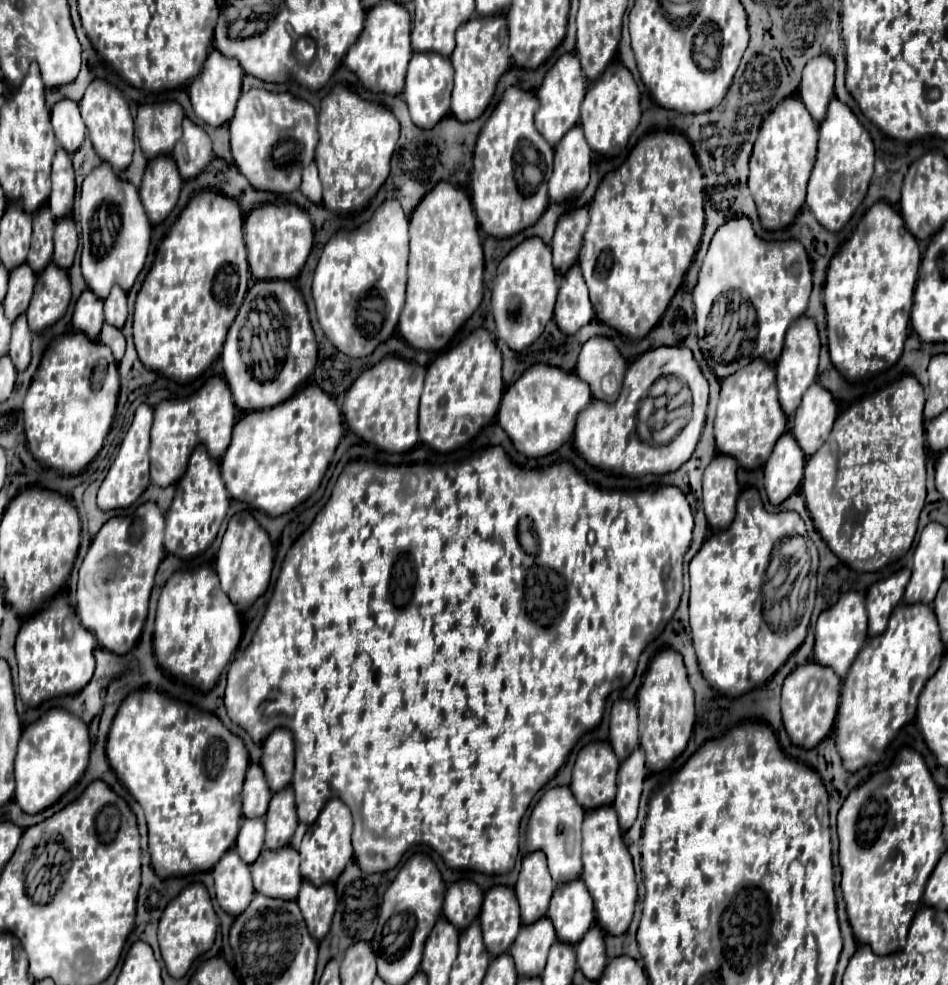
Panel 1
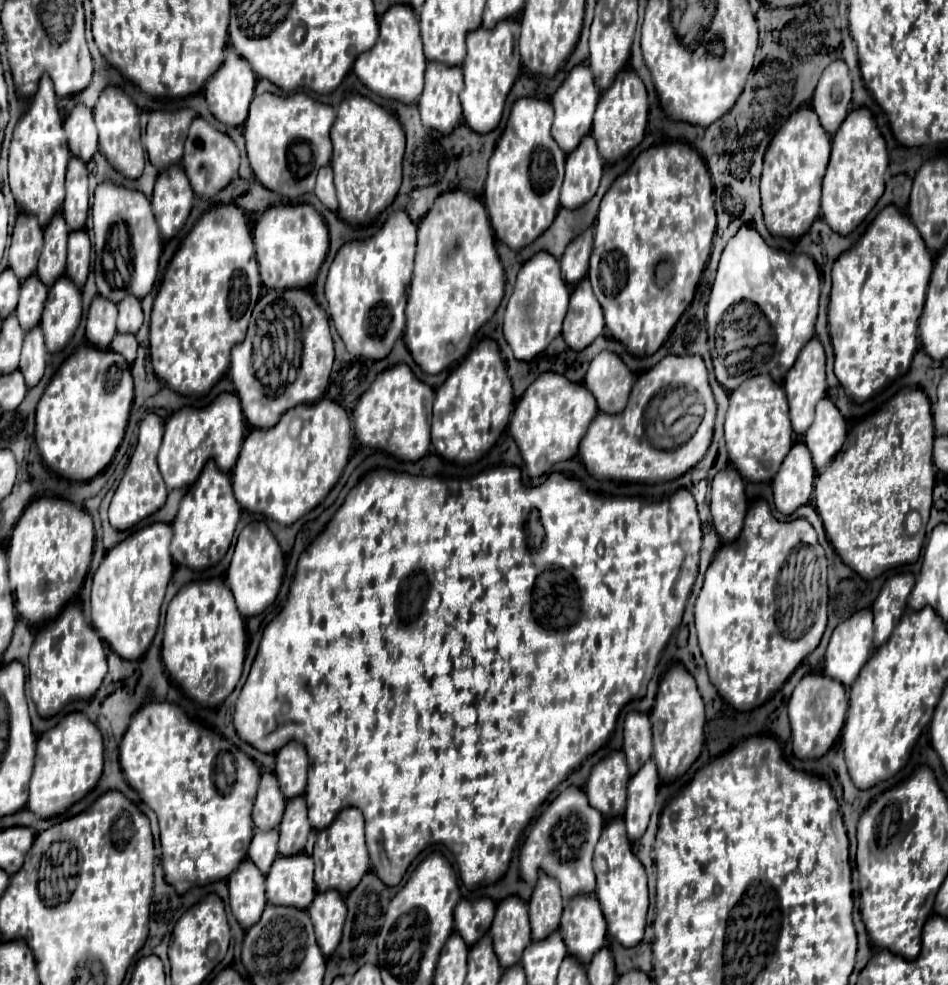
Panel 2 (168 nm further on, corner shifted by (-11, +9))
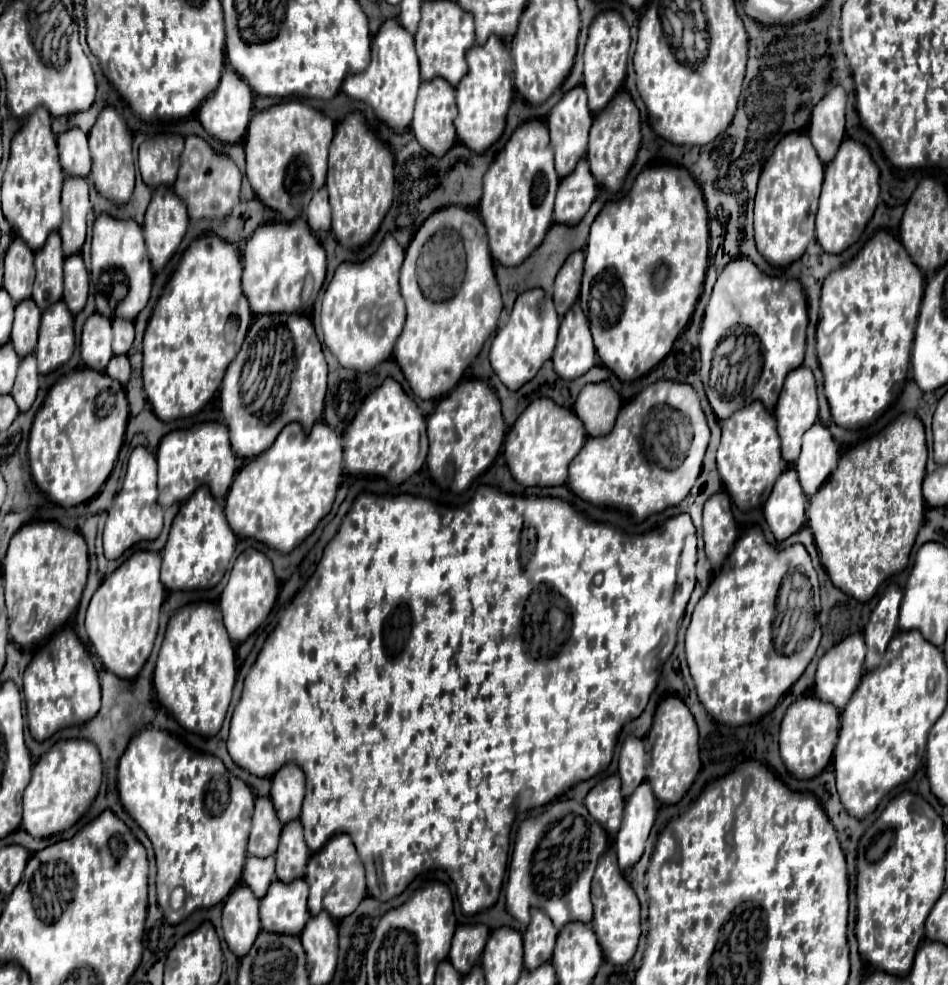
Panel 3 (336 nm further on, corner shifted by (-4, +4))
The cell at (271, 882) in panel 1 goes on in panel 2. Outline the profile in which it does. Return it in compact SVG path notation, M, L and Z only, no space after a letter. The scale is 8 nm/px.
M293 854L291 858L277 856L265 878L267 900L271 904L309 908L315 896L313 862L307 854Z

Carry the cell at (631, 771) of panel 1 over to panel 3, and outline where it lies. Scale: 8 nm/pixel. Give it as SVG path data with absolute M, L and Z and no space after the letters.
M644 781L626 801L622 827L614 841L620 871L634 867L642 857L646 839L656 821L656 813L658 813L658 801L652 795L650 783Z

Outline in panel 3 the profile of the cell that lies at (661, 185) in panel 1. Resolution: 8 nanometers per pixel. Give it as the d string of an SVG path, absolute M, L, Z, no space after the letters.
M666 165L644 169L636 177L630 195L618 203L606 203L606 207L594 219L590 239L584 249L586 267L580 305L588 317L600 363L608 367L622 383L636 381L650 373L672 351L676 337L686 329L704 285L709 261L709 239L708 211L702 191L680 167Z

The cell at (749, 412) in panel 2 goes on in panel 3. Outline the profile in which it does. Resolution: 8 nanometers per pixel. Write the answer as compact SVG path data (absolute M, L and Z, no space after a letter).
M754 401L742 411L736 411L722 423L722 441L718 447L716 463L724 489L740 511L758 507L770 495L776 479L788 469L788 463L784 463L780 455L776 419L770 411L764 409L760 401Z

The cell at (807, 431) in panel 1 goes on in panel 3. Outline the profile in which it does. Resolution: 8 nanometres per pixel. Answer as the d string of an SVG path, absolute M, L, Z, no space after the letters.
M814 423L802 439L802 453L794 463L800 485L808 497L812 497L836 471L840 459L840 447L832 439L830 431L822 423Z

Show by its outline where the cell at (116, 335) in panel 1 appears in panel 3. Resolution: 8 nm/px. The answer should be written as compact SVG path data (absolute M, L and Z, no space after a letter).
M126 355L112 357L108 367L106 367L106 375L110 375L116 381L120 381L122 385L126 385L128 379L130 379L130 361L128 361L128 357Z

